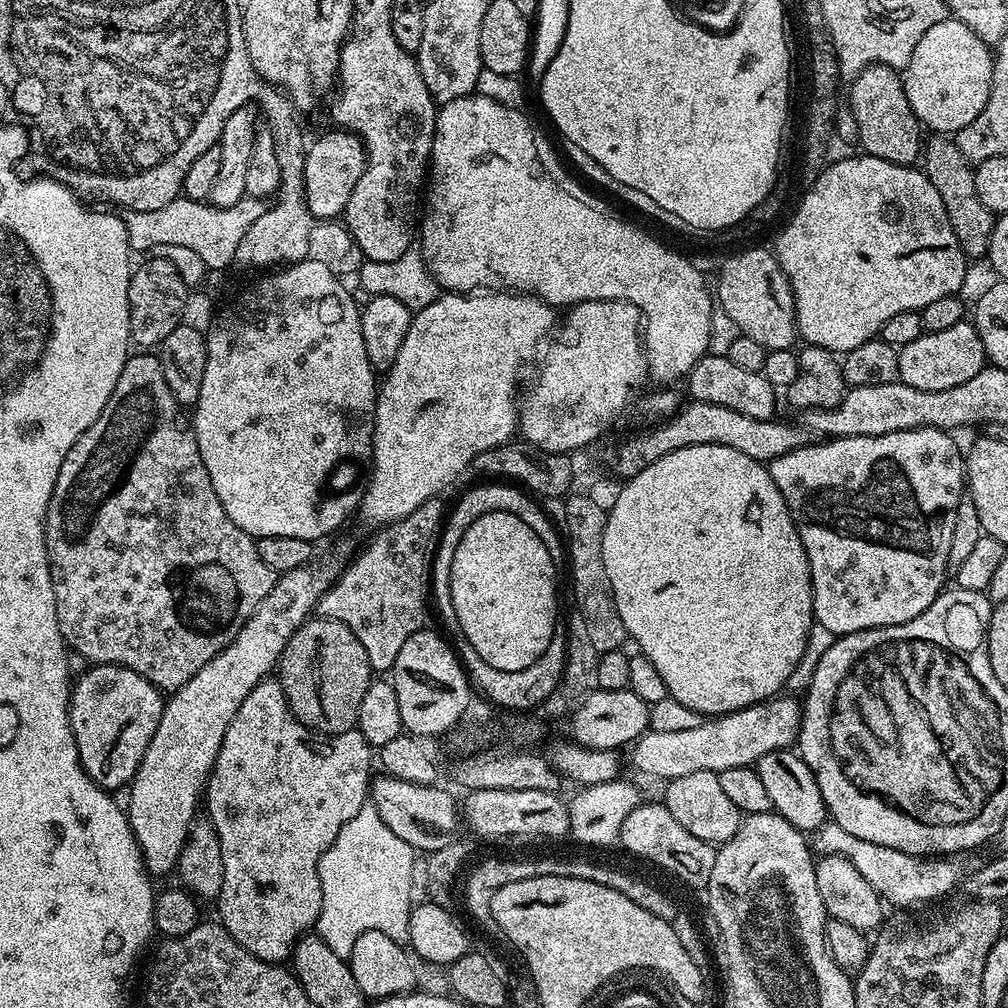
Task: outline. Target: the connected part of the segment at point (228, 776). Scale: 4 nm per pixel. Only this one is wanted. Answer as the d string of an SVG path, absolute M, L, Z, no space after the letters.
M269 678L258 682L258 686L254 686L254 690L250 690L250 694L246 694L246 702L242 702L242 706L238 706L238 714L234 714L234 722L230 722L230 726L226 726L226 738L222 738L222 746L218 750L218 758L212 767L212 773L208 775L208 783L206 785L206 808L208 804L207 819L211 820L214 830L218 834L218 842L222 846L222 890L220 891L220 899L218 907L220 907L219 923L223 924L224 929L236 939L240 945L250 954L254 954L254 958L262 958L271 964L283 965L285 961L291 957L292 951L296 949L296 944L300 941L301 936L311 933L316 926L316 920L320 917L322 910L322 882L318 878L318 862L320 856L334 842L334 838L338 838L338 830L342 830L342 826L346 826L346 822L350 822L350 818L354 818L354 814L358 814L358 810L362 810L362 806L369 799L370 785L374 779L374 771L372 772L372 760L374 764L374 749L371 744L366 742L366 738L358 730L343 732L342 734L334 734L333 736L325 736L323 732L314 732L307 728L301 720L288 708L286 702L286 694L282 690L279 679Z

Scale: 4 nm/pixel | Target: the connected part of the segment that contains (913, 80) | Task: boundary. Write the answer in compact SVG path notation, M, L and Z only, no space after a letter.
M955 18L934 22L922 34L914 54L910 54L910 62L902 70L902 79L910 110L914 110L916 119L927 131L929 128L929 133L955 134L982 114L982 106L990 98L993 55L989 44Z

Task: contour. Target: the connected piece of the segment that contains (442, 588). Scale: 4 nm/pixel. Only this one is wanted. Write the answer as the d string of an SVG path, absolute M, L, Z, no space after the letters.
M512 482L484 483L488 484L480 484L477 488L470 489L469 492L457 502L456 509L454 509L453 512L451 509L450 515L445 519L444 531L440 534L440 544L436 548L436 557L432 563L430 596L434 601L435 611L438 612L444 608L444 614L442 616L448 616L448 620L452 620L452 612L448 612L448 602L452 599L452 595L450 594L450 566L454 562L454 550L458 550L458 542L462 542L462 534L466 534L470 522L482 518L482 514L486 514L487 512L514 514L514 518L522 518L522 522L526 522L526 526L530 526L530 530L534 530L534 534L538 534L542 546L546 546L546 550L552 560L560 562L563 561L566 556L566 544L565 541L561 539L562 532L558 527L557 521L555 524L555 522L535 504L537 501L533 499L525 489Z

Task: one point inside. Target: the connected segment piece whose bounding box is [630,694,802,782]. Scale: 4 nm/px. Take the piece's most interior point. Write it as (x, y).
(742, 738)

